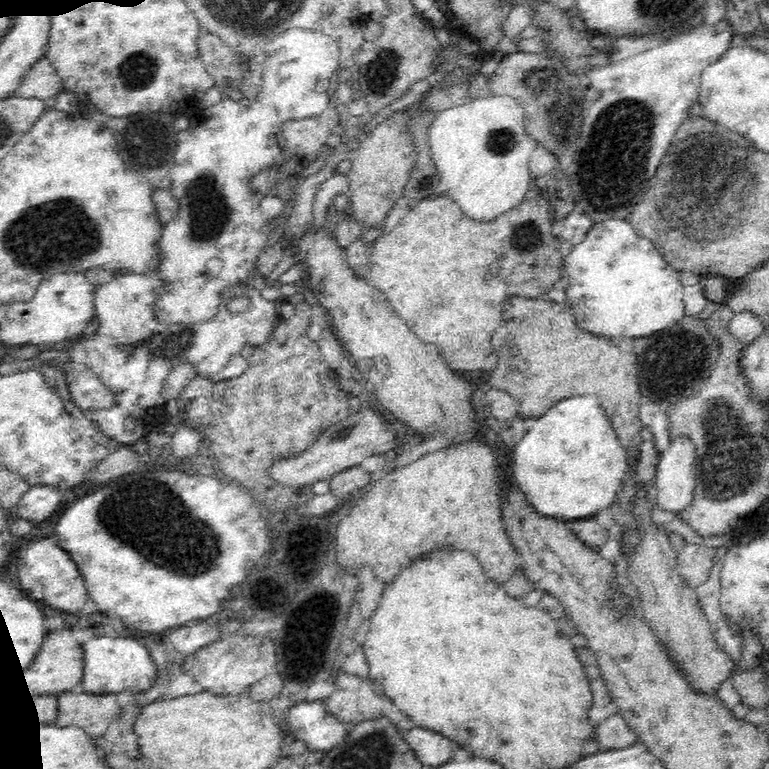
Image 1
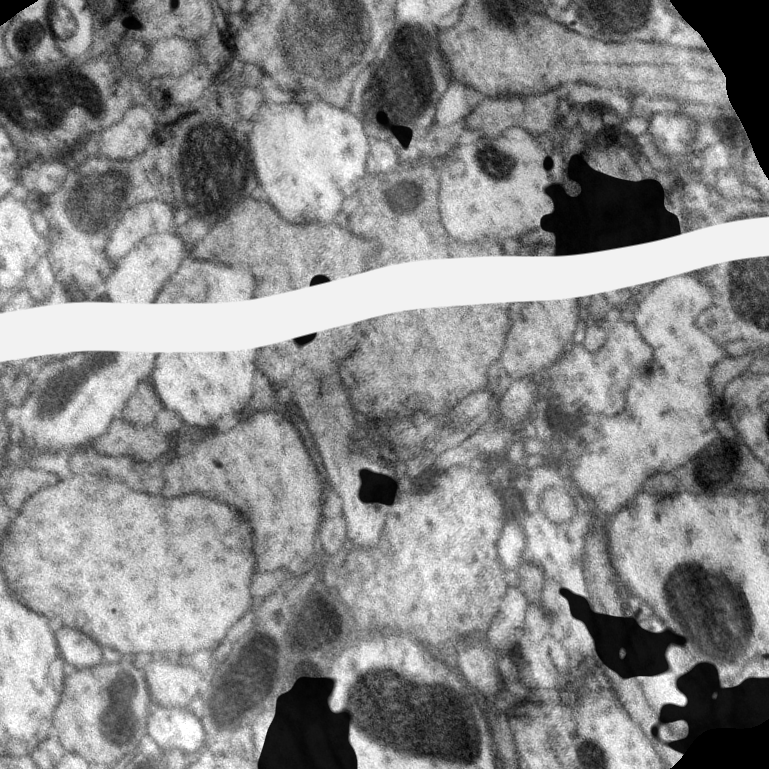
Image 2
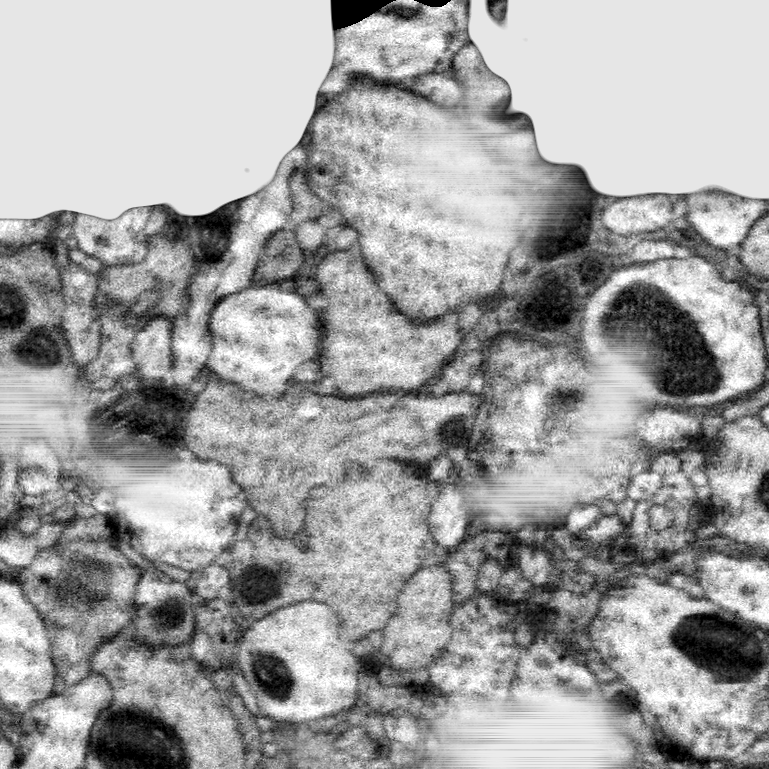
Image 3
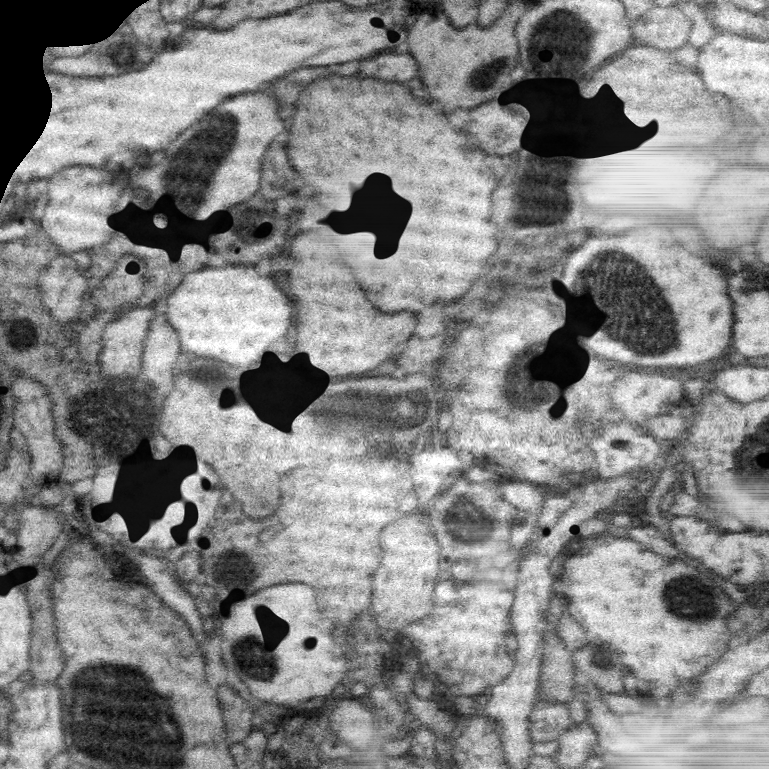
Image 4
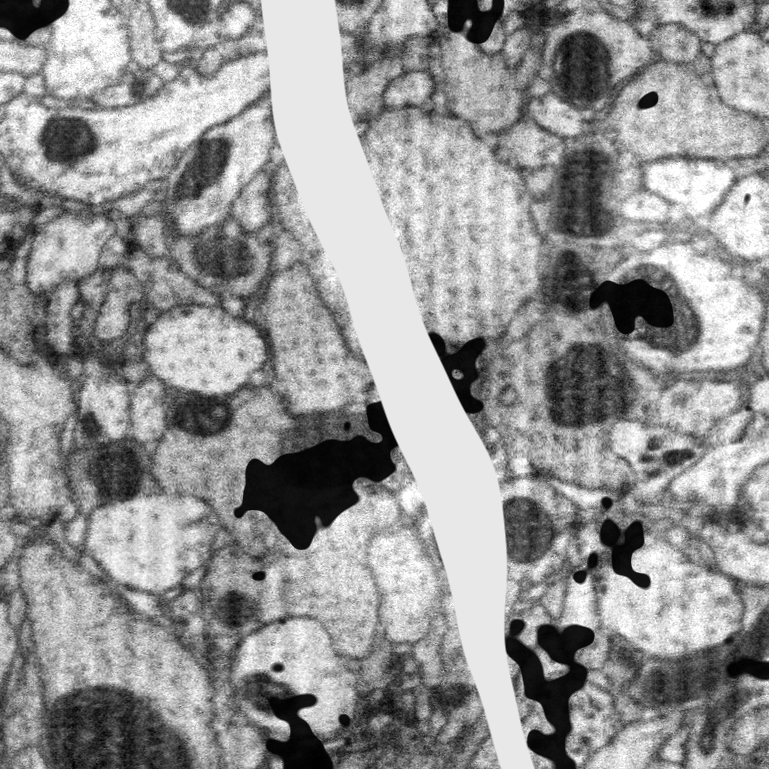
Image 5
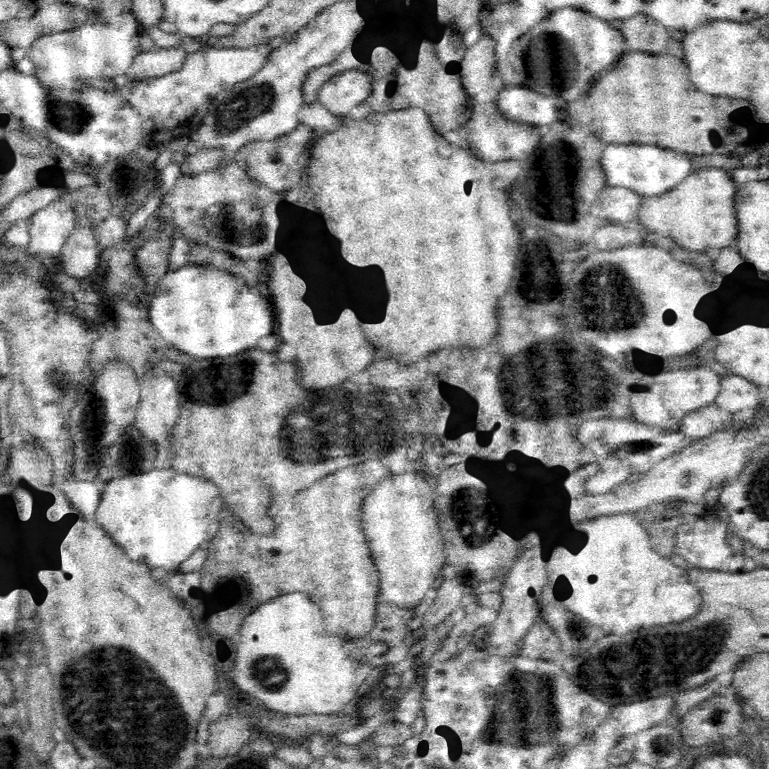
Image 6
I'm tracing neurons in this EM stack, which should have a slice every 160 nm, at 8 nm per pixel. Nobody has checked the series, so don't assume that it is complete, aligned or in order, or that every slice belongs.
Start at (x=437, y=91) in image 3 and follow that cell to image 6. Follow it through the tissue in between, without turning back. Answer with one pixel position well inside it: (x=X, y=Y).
(x=346, y=91)

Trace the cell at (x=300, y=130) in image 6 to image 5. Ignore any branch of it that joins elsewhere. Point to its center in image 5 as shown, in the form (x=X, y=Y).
(x=253, y=208)

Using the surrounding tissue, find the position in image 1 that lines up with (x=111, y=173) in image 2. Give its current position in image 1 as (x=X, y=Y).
(x=740, y=435)

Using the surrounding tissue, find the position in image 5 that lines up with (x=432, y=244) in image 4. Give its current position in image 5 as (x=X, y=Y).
(x=470, y=257)

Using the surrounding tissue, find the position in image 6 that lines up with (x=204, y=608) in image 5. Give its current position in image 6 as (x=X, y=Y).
(x=205, y=576)

